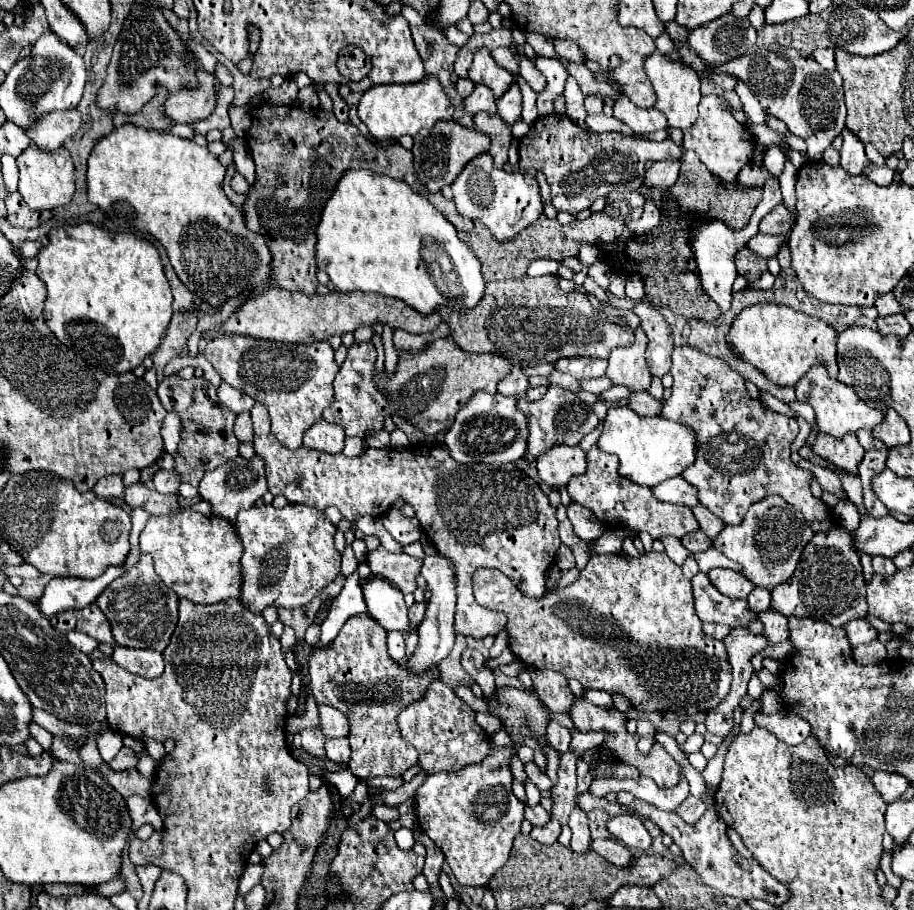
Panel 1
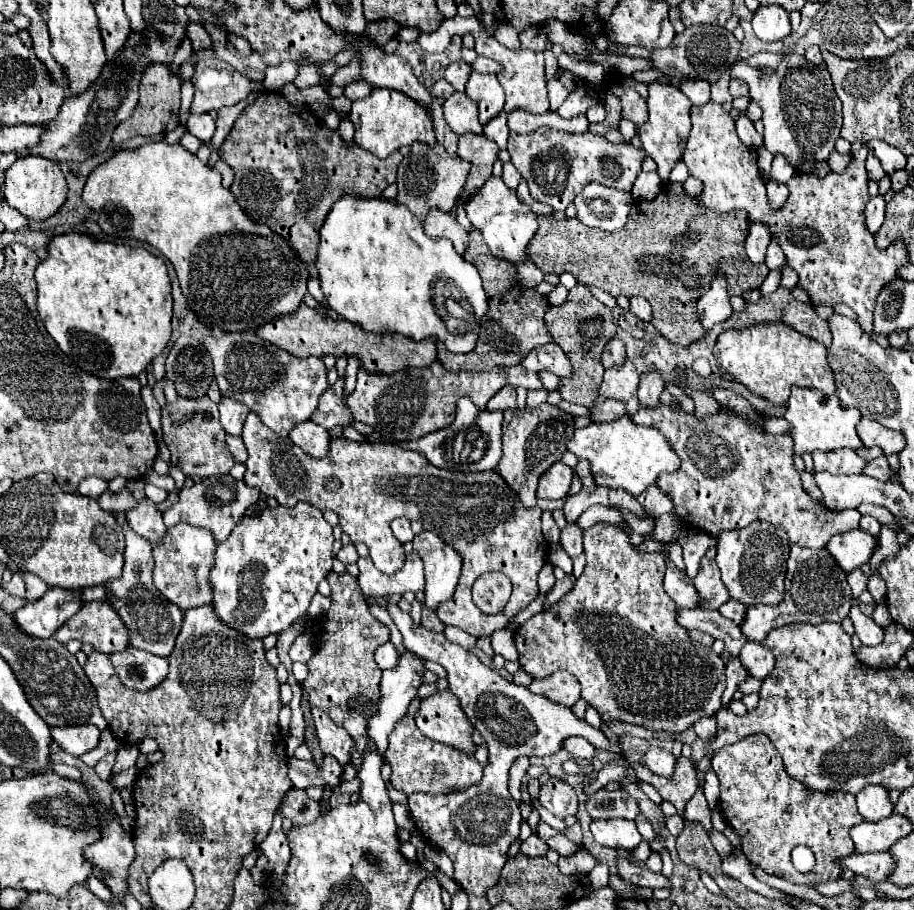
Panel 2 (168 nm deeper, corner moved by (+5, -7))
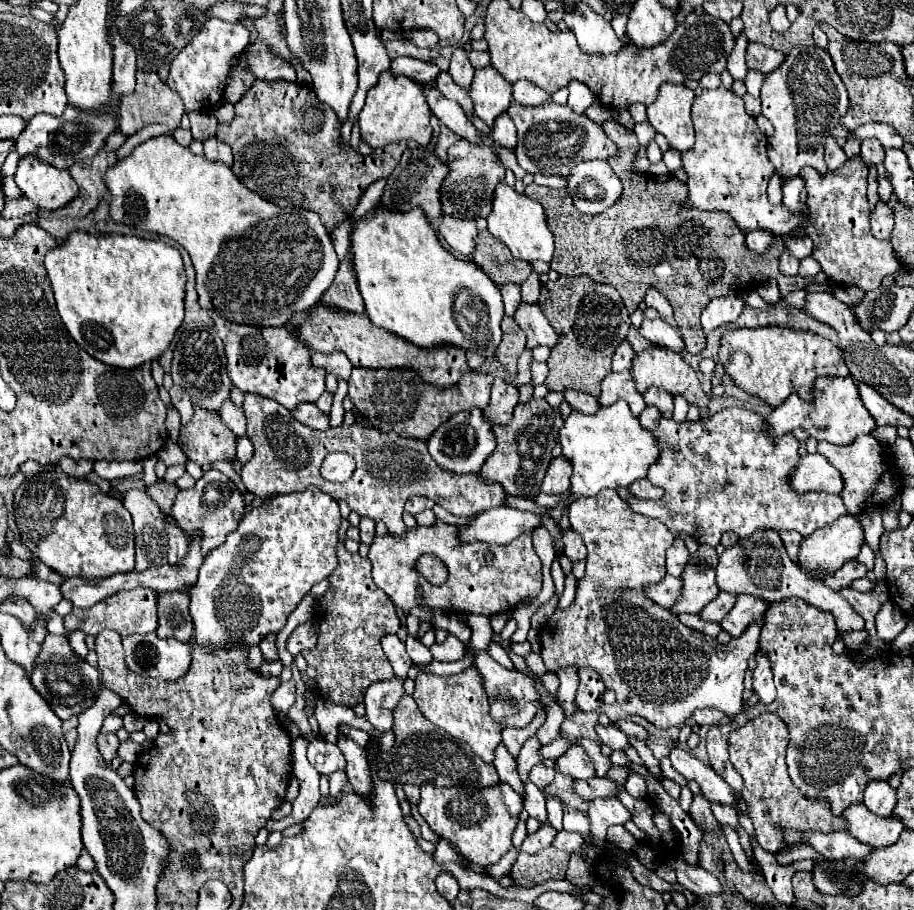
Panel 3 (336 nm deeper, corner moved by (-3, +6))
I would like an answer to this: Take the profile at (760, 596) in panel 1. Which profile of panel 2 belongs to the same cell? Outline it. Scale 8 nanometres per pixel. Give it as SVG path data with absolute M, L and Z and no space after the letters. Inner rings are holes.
M728 601L720 607L720 613L726 619L736 621L736 625L740 625L740 621L744 621L744 611L746 611L746 605L740 605L740 601Z

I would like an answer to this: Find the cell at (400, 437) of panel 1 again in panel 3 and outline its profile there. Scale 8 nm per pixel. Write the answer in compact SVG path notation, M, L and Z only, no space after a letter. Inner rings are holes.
M480 408L454 414L428 438L430 456L436 460L436 464L440 464L440 468L446 468L446 472L454 472L454 474L480 472L484 460L492 454L494 448L496 448L494 434L490 432L490 424L484 420Z

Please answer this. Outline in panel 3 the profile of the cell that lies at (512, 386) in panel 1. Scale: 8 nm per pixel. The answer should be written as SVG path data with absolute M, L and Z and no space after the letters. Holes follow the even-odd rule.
M494 378L490 404L484 408L484 418L492 424L508 424L516 404L518 404L518 388L514 384L504 382L502 378Z

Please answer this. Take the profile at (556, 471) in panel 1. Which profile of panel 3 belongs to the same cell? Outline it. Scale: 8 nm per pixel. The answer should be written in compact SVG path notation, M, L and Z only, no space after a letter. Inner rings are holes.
M564 456L554 458L546 470L540 490L546 494L562 494L570 488L570 476L572 476L572 464Z

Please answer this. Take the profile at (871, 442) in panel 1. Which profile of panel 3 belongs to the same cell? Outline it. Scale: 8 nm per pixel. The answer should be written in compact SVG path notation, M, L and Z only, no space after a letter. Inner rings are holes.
M878 426L876 430L872 430L872 436L876 436L882 444L892 446L896 440L896 426Z

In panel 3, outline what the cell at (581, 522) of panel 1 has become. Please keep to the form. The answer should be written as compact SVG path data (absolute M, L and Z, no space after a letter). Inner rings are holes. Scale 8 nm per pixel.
M574 530L564 532L564 556L568 556L570 562L580 562L586 558L584 542Z

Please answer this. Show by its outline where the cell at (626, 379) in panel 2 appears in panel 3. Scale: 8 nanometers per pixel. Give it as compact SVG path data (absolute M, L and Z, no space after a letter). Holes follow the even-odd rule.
M610 372L602 380L602 394L598 396L598 404L610 406L620 398L628 402L634 416L640 416L640 412L646 408L646 402L642 394L636 390L630 372Z

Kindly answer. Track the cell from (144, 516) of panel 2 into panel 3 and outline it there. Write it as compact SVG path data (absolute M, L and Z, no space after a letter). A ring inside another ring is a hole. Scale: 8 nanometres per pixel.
M168 518L168 536L170 536L170 550L168 550L168 562L170 564L180 564L184 560L184 554L188 554L188 538L180 528L174 524L172 518ZM174 524L174 526L172 526Z

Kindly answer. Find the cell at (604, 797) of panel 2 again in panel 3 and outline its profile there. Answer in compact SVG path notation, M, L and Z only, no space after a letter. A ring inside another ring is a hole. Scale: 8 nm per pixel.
M588 778L588 780L576 780L574 782L574 792L584 798L584 800L594 800L594 798L606 798L606 796L616 796L616 782L606 780L606 778Z

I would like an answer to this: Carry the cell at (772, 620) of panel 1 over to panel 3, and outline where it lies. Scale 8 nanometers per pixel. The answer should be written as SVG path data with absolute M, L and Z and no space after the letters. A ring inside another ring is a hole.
M756 654L756 668L752 670L752 682L754 682L754 692L758 696L760 704L770 704L776 698L776 686L772 680L772 670L770 662L764 654Z

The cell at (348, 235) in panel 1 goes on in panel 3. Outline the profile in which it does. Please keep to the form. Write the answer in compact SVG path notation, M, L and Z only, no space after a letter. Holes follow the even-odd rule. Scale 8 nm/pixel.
M376 206L364 218L352 222L350 244L358 288L366 304L366 314L376 326L404 338L418 348L456 346L484 354L488 356L488 362L496 358L496 348L502 340L500 322L504 318L500 290L484 274L482 268L476 268L476 264L470 262L456 260L440 246L436 232L428 224L422 208L414 208L412 212L390 212Z

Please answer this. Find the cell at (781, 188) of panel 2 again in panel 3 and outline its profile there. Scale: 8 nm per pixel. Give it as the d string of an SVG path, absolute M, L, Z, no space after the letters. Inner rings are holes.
M800 176L790 178L782 184L784 192L784 206L790 212L804 212L804 200L806 200L806 190L804 190L804 180Z

